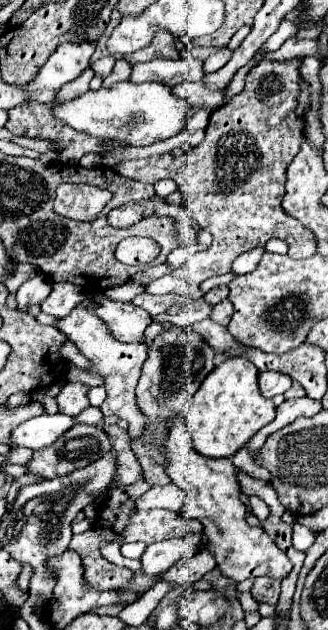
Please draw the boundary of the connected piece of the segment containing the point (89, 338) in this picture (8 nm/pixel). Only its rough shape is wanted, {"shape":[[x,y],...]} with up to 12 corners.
{"shape":[[84,305],[58,319],[78,351],[104,377],[100,411],[126,419],[132,439],[148,419],[134,389],[148,355],[120,343]]}

